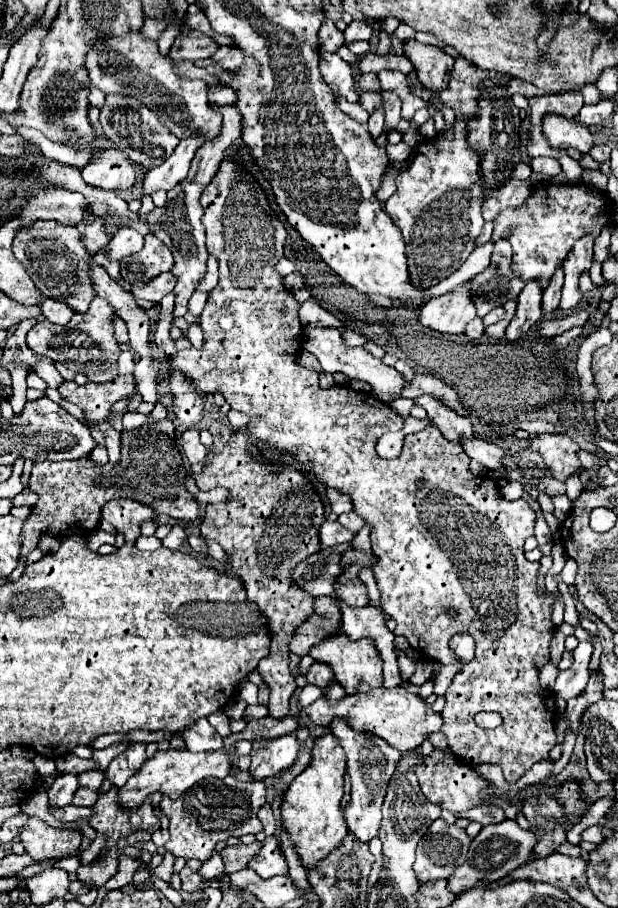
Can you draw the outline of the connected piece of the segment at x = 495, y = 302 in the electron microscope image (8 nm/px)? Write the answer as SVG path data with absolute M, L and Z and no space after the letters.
M493 256L493 264L489 264L481 274L473 278L473 300L479 310L477 316L485 316L495 306L503 306L507 300L517 300L525 282L517 278L509 264L503 266L501 256Z

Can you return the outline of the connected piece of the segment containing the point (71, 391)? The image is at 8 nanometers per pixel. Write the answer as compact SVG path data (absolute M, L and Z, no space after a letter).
M117 376L111 382L85 384L85 386L79 386L77 382L63 382L57 390L63 400L79 406L85 412L83 424L89 426L101 422L117 400L131 394L135 388L133 384L135 384L133 376Z

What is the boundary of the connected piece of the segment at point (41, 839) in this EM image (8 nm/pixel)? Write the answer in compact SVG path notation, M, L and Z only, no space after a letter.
M29 818L27 826L21 828L19 840L33 860L63 858L79 852L81 834L71 828L53 828L39 818Z

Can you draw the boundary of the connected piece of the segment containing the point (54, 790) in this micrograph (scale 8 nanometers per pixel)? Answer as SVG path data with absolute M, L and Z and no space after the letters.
M61 774L53 786L49 788L49 802L55 802L53 806L65 806L73 800L73 794L77 790L77 774Z

